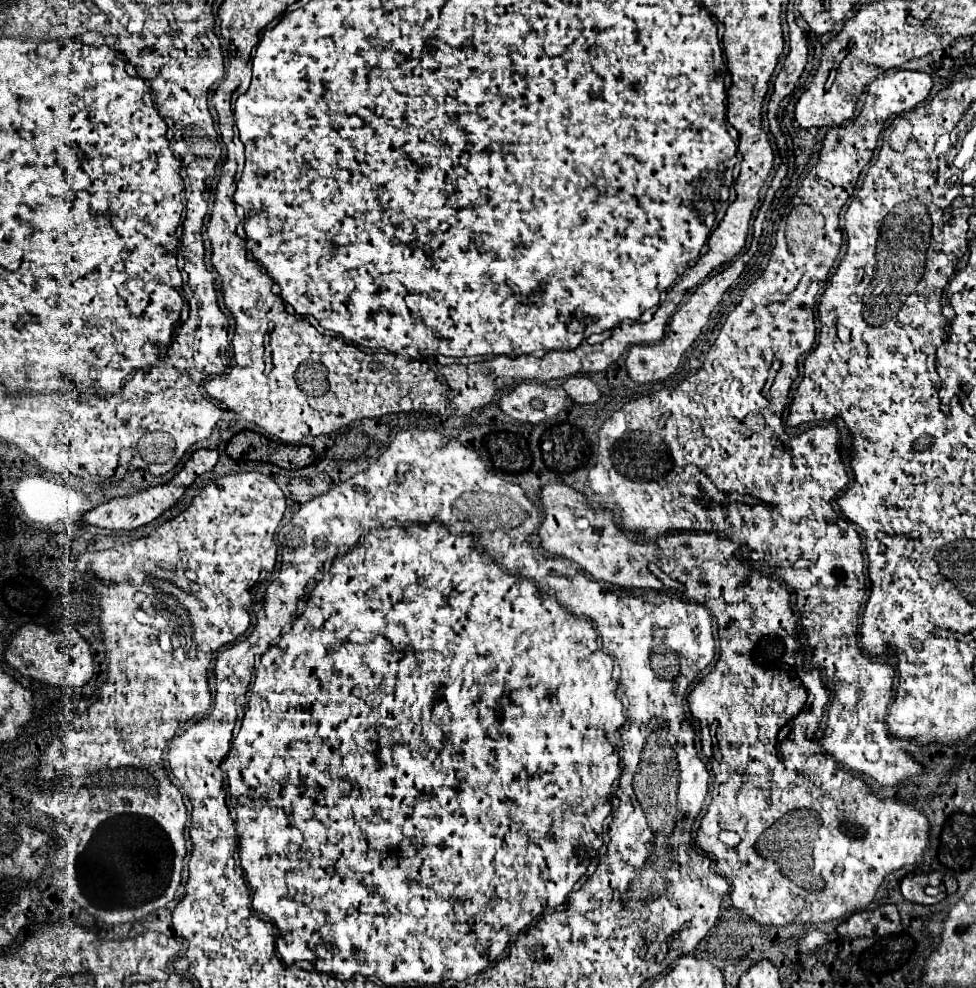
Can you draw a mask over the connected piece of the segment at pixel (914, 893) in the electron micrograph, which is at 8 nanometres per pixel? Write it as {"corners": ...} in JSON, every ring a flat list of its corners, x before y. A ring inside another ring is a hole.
{"corners":[[907,875,901,883,901,889,903,889,903,895,913,901,913,903,921,903,921,905,933,905,933,903,939,903,945,899,945,893,937,895,937,897,929,897,923,889,927,885,927,875]]}

